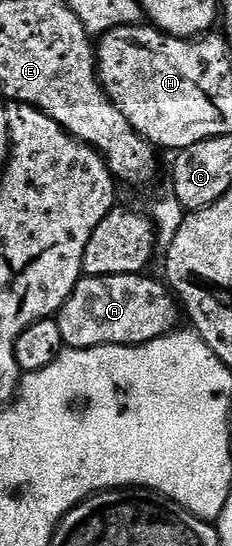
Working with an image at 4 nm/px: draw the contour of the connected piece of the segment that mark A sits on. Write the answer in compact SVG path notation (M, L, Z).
M117 274L116 276L84 275L71 291L71 297L65 301L57 313L59 329L64 345L73 348L100 348L120 344L134 348L137 344L148 344L180 327L181 305L174 292L162 279L154 280L148 274Z

